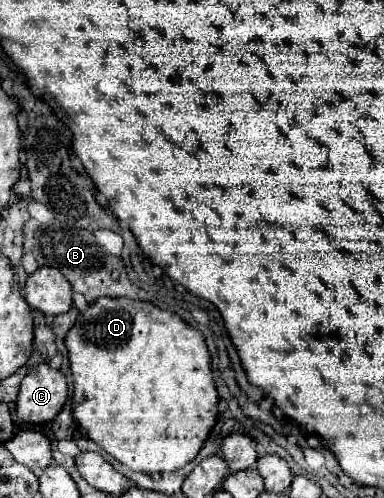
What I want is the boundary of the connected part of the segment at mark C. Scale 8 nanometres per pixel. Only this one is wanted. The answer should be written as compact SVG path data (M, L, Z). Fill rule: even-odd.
M36 364L30 368L20 384L16 414L30 424L46 424L62 410L68 398L68 384L60 370L52 370L48 364Z

